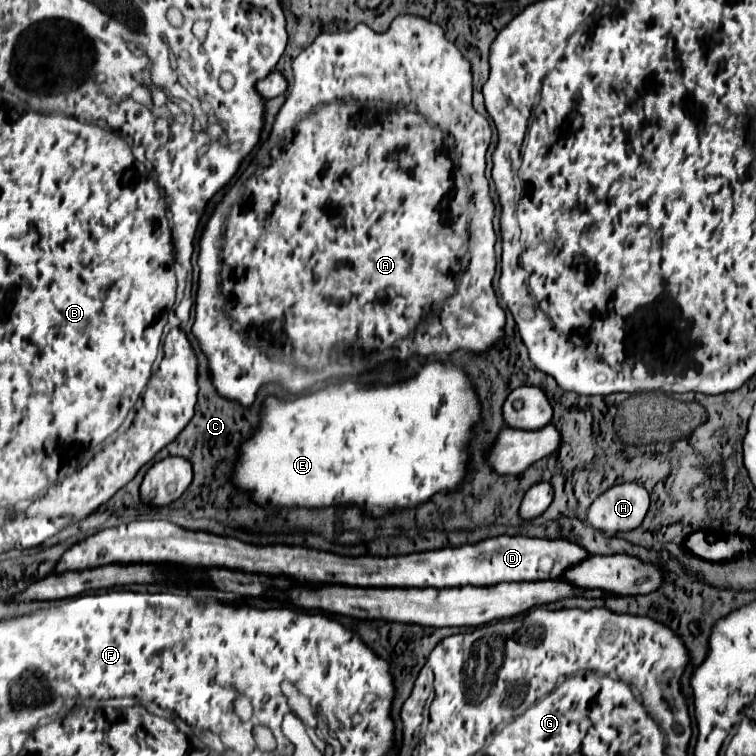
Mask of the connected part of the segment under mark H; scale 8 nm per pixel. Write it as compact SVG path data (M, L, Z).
M632 482L616 484L612 490L606 490L592 502L586 522L606 534L618 534L626 530L634 530L644 520L650 498L642 486Z

